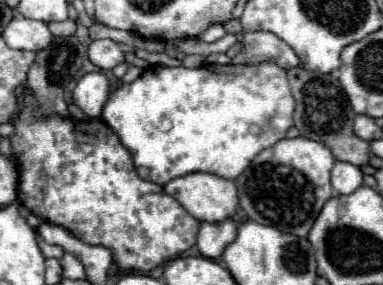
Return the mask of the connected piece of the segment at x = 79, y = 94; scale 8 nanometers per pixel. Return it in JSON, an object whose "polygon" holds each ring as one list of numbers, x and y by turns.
{"polygon":[[88,73,78,81,72,97,74,105,80,107,88,117,100,117,108,99,108,79,102,73]]}

